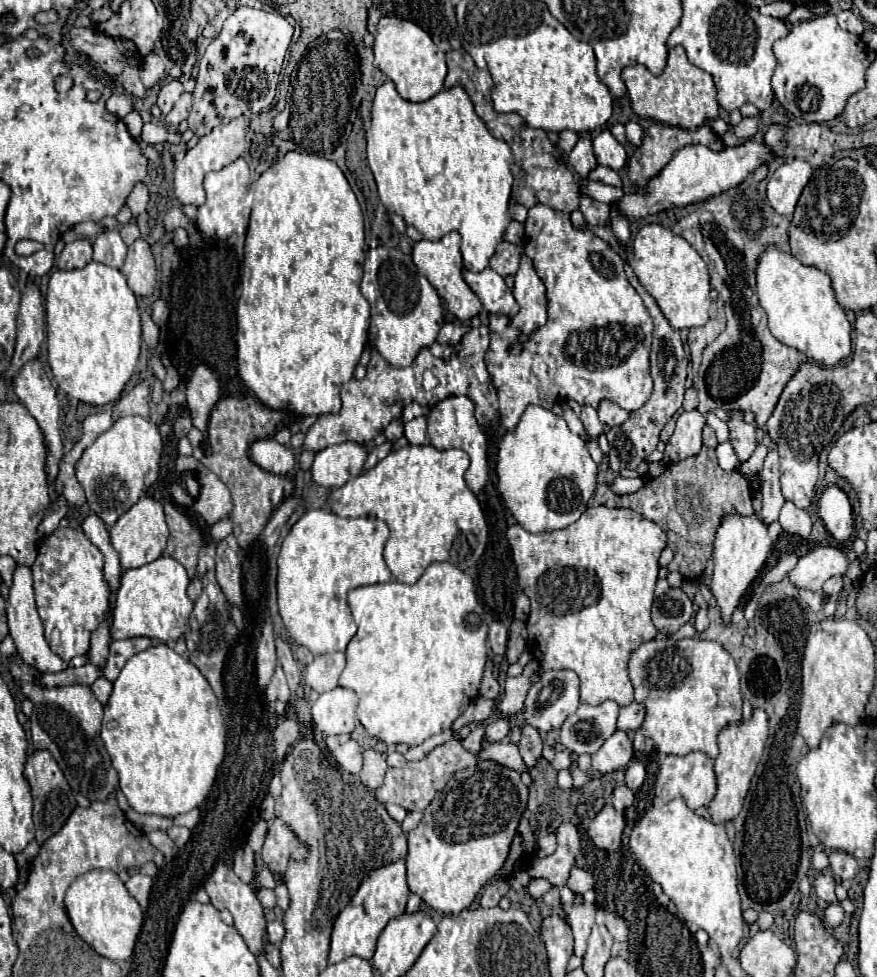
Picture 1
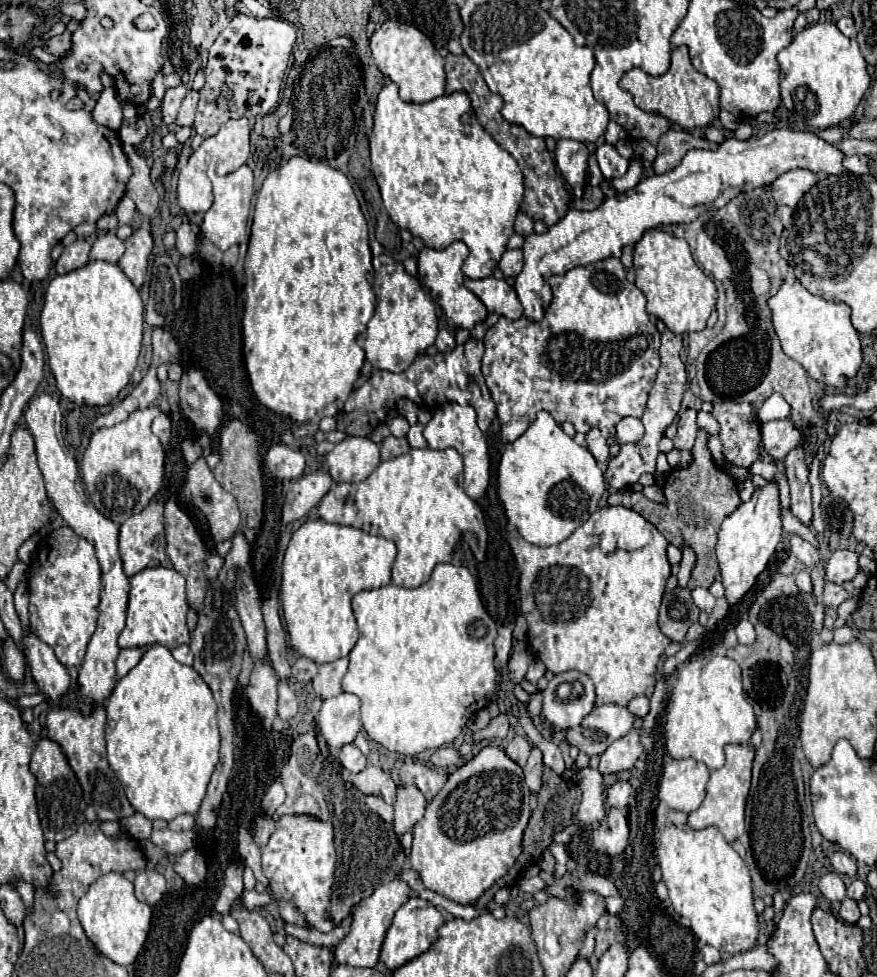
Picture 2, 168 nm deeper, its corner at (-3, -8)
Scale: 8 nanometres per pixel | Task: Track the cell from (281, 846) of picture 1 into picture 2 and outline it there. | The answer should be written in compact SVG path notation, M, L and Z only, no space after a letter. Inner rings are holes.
M308 815L280 817L276 821L276 831L272 833L268 845L262 847L262 869L270 881L274 897L292 901L306 915L310 927L322 933L330 933L334 927L332 921L326 919L328 893L334 879L334 863L336 849L330 825Z

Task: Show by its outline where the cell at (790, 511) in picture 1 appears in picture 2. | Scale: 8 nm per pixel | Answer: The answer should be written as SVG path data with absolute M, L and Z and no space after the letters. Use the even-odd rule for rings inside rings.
M796 533L790 535L790 549L792 549L792 553L798 557L798 561L802 561L806 567L814 565L814 563L820 559L816 547L812 547L808 541L804 541L804 539L802 539L800 535L796 535Z

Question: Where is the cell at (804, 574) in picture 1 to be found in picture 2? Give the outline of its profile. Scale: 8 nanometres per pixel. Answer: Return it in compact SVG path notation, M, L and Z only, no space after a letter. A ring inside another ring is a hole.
M834 551L830 559L824 563L826 581L832 581L836 585L842 585L846 581L852 581L858 573L858 555L854 551Z

